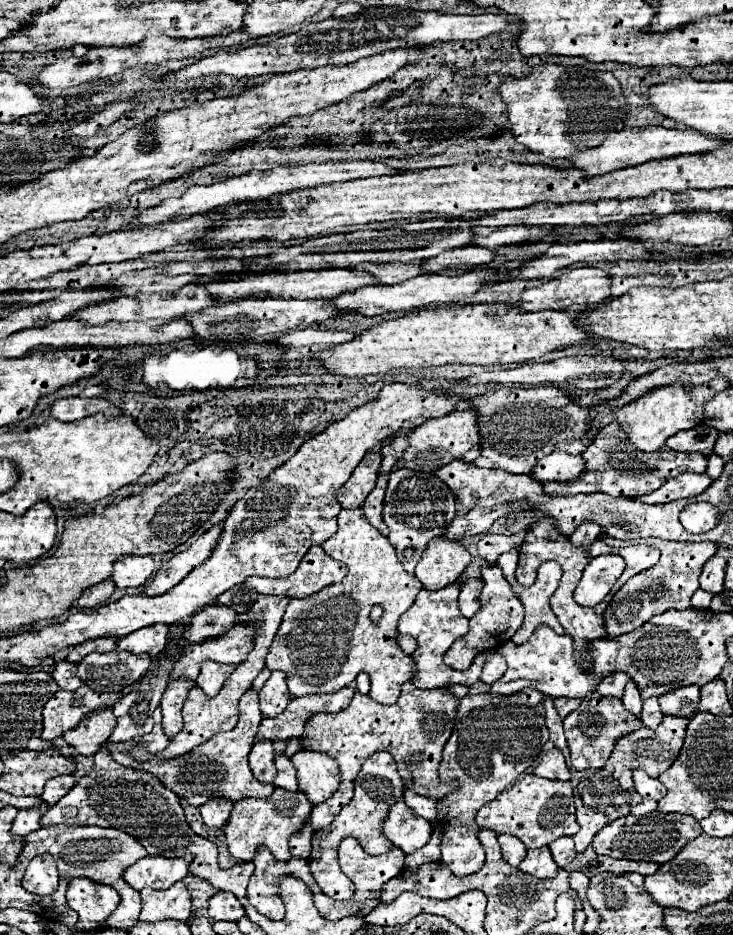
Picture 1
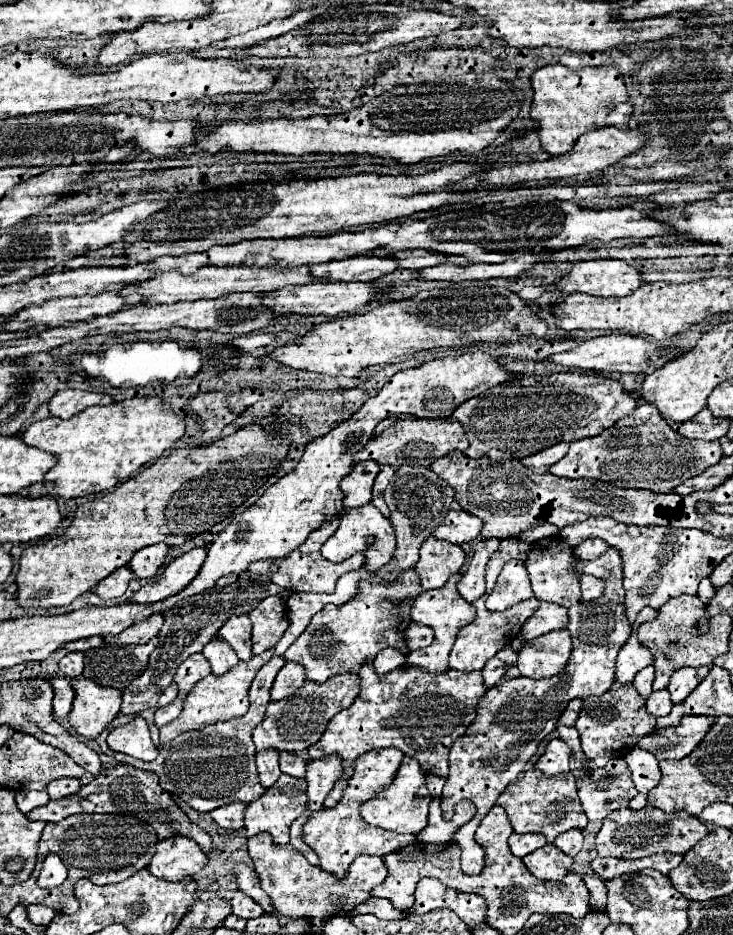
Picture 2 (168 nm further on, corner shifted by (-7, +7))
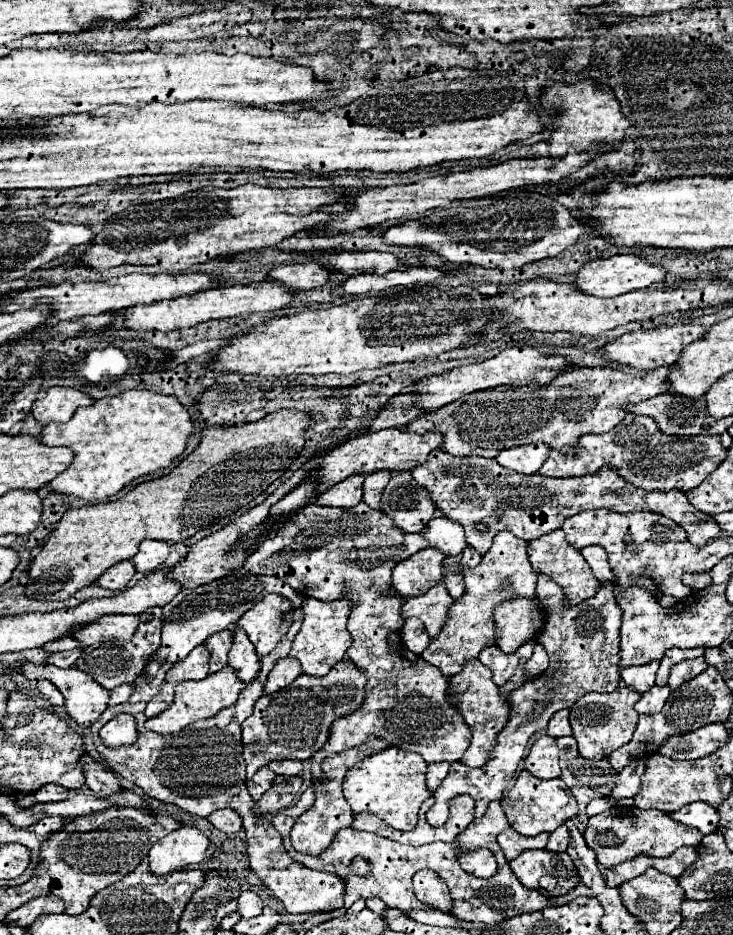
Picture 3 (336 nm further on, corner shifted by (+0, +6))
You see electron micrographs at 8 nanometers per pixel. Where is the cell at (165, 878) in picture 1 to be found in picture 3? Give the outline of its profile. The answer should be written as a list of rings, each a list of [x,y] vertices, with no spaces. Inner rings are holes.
[[[182,826],[154,842],[150,848],[150,870],[154,874],[170,874],[202,864],[206,858],[208,836],[194,826]]]

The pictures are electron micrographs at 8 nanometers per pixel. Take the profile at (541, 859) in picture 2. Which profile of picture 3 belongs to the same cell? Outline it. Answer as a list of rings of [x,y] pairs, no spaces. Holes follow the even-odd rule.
[[[526,850],[510,860],[512,872],[526,888],[544,892],[548,898],[564,896],[578,886],[578,870],[566,852]]]

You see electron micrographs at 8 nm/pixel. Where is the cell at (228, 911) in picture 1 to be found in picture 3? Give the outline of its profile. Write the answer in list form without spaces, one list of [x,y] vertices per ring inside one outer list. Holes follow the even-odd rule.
[[[242,892],[238,898],[238,912],[242,918],[256,918],[264,908],[264,900],[256,892]]]

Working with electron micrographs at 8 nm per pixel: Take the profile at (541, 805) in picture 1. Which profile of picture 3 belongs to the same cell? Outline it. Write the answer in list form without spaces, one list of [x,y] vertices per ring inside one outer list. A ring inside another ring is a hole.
[[[528,770],[520,772],[512,790],[502,798],[502,808],[510,826],[524,836],[536,836],[540,832],[554,832],[564,820],[574,818],[578,814],[572,792],[564,784],[562,778],[538,780]]]

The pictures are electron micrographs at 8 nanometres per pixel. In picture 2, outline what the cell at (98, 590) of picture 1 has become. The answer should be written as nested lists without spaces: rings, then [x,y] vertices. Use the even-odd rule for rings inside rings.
[[[119,567],[115,573],[111,573],[109,577],[105,577],[103,581],[97,583],[95,593],[101,599],[115,599],[121,597],[129,585],[129,581],[133,579],[133,573],[127,567]]]

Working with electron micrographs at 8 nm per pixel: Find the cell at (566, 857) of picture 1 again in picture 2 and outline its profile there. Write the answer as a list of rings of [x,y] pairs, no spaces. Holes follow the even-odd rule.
[[[569,829],[565,833],[561,833],[553,845],[557,845],[563,853],[567,853],[569,857],[575,857],[579,851],[581,851],[581,845],[583,845],[583,837],[581,837],[581,831],[579,829]]]

